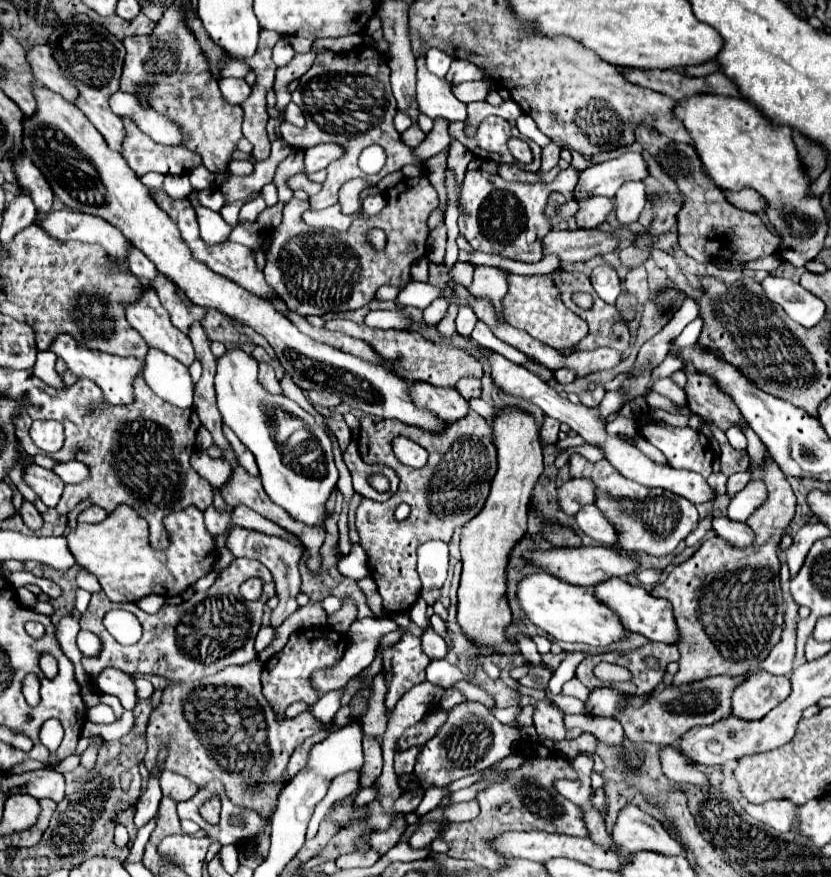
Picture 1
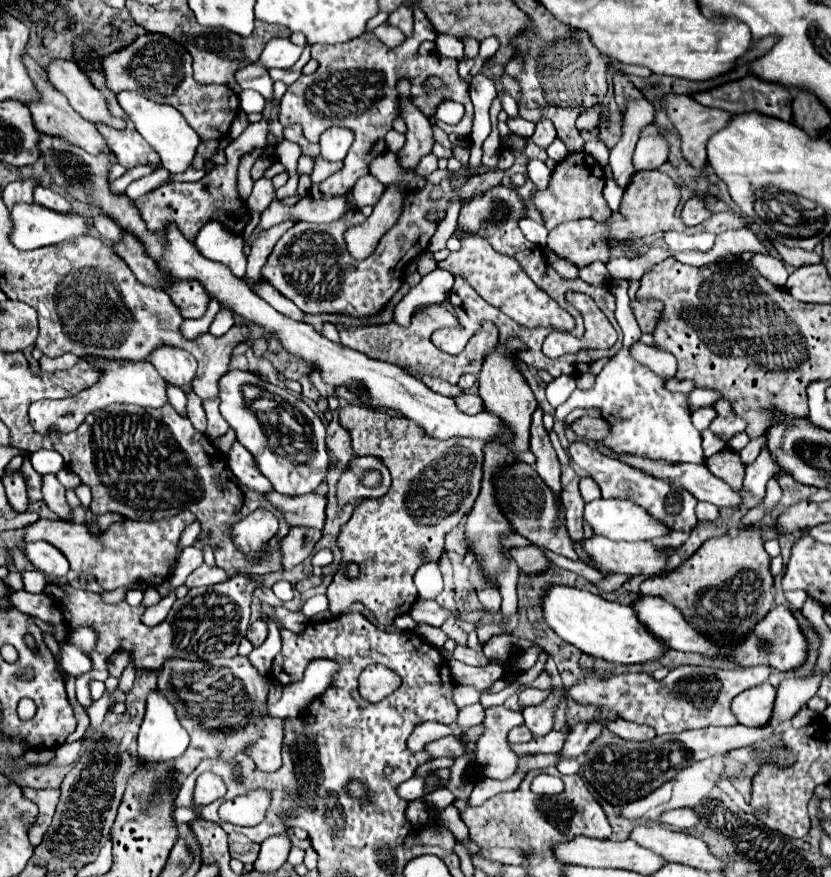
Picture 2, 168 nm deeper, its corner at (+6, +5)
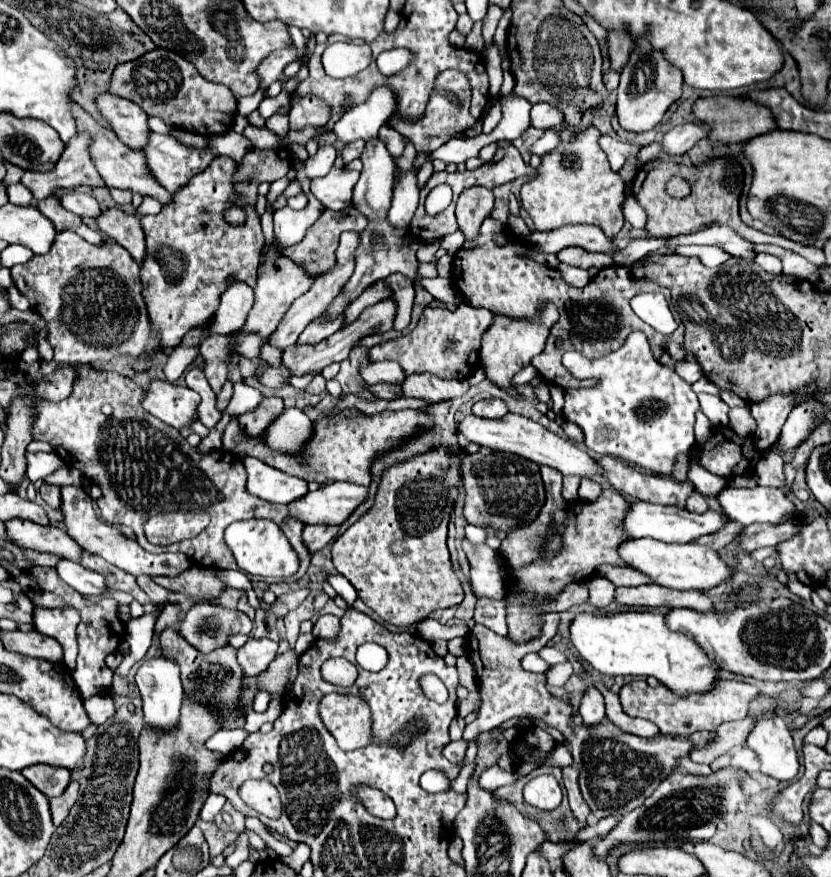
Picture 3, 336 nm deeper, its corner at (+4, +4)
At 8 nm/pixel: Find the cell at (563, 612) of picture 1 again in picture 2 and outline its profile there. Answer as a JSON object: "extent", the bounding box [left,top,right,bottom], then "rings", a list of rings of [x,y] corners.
{"extent":[544,586,668,664],"rings":[[[554,586],[546,592],[544,600],[544,618],[546,624],[568,644],[574,644],[580,652],[602,658],[612,664],[646,664],[652,660],[660,660],[668,646],[658,640],[650,630],[640,624],[632,606],[624,606],[618,602],[604,600],[588,590],[578,590],[570,586]]]}

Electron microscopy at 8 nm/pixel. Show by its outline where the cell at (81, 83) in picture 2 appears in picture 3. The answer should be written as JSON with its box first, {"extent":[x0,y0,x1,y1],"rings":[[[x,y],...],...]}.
{"extent":[96,93,148,149],"rings":[[[100,93],[96,99],[96,107],[102,119],[110,125],[110,129],[124,141],[128,147],[142,149],[148,137],[146,113],[128,99],[122,99],[112,93]]]}

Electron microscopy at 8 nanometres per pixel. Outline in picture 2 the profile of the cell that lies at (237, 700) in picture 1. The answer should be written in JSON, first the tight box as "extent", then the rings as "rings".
{"extent":[158,656,284,774],"rings":[[[234,656],[234,658],[218,658],[218,660],[166,660],[162,664],[158,674],[158,688],[160,692],[174,704],[178,712],[180,724],[190,734],[190,748],[186,754],[182,754],[176,760],[176,770],[182,774],[190,774],[202,758],[224,758],[232,760],[236,752],[246,750],[256,766],[264,772],[276,772],[282,764],[280,752],[282,752],[282,726],[284,720],[274,720],[266,716],[266,694],[268,694],[268,682],[264,682],[264,676],[260,676],[250,660],[246,656]]]}

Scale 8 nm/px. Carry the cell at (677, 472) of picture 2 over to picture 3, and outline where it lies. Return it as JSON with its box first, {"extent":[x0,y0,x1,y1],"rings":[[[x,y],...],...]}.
{"extent":[716,485,796,525],"rings":[[[726,485],[716,499],[728,519],[740,525],[782,523],[796,513],[794,503],[788,499],[788,495],[774,487],[740,489]]]}

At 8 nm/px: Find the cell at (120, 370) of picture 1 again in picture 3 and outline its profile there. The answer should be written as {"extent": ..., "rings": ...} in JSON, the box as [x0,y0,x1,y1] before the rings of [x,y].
{"extent":[142,377,200,429],"rings":[[[156,377],[150,379],[142,395],[142,407],[176,429],[182,429],[196,417],[198,401],[200,395],[192,389]]]}

